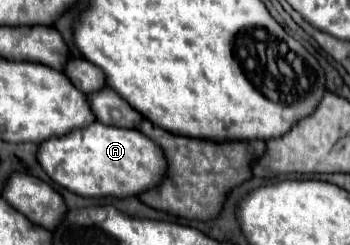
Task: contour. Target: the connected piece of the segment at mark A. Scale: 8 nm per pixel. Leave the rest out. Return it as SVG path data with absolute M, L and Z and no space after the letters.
M92 123L86 129L76 129L70 135L48 139L38 149L38 161L52 181L82 197L136 197L142 191L154 189L164 181L166 157L164 151L136 129L120 129Z

